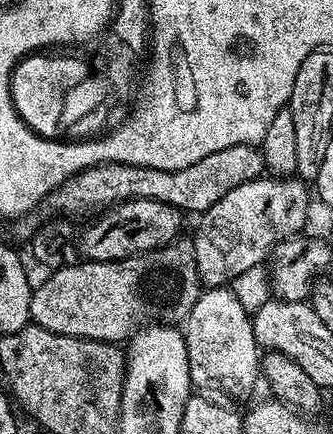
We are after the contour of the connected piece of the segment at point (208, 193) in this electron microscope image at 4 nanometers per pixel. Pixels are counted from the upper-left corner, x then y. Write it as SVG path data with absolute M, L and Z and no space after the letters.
M256 144L232 145L223 147L223 151L211 151L211 155L203 155L199 163L191 163L191 167L179 167L179 171L107 163L84 169L82 173L69 177L49 194L47 205L57 212L54 214L74 219L73 217L85 217L88 213L100 214L122 201L155 199L159 203L180 209L182 214L200 215L215 207L215 203L219 203L219 199L223 199L227 191L235 191L235 187L253 181L265 172L264 157Z

